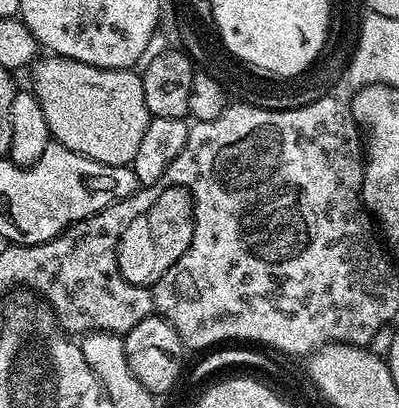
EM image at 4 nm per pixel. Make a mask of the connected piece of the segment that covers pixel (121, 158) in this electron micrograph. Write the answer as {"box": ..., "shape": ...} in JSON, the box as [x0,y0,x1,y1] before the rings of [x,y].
{"box":[30,55,153,166],"shape":[[[44,55],[31,66],[32,85],[30,92],[42,103],[42,115],[46,115],[46,123],[52,132],[52,141],[57,145],[66,147],[83,157],[94,159],[98,163],[107,165],[126,165],[131,166],[134,155],[138,155],[138,146],[142,143],[142,135],[146,135],[146,127],[151,123],[153,116],[148,112],[146,95],[143,94],[143,79],[135,68],[131,69],[103,69],[102,67],[90,67],[90,63],[78,63],[69,57],[58,57],[55,55]]]}

